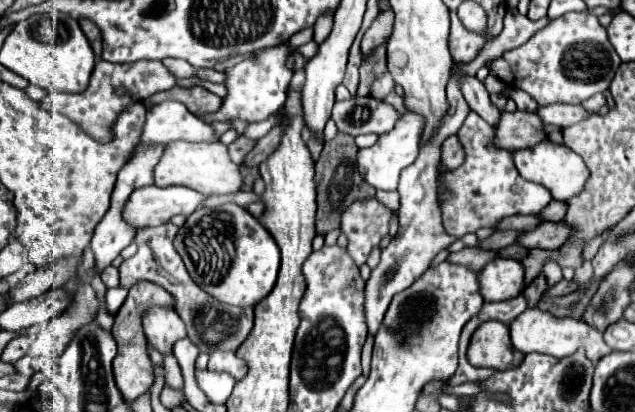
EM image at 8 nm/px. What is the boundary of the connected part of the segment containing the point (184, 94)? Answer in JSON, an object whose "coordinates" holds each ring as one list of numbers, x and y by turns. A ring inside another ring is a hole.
{"coordinates":[[172,88,168,92,158,92,154,96,150,96,146,102,164,102,164,100,178,100,182,104,186,104,186,108,200,116,206,112,216,112,216,108,220,108,222,98,214,96,212,92,204,90,204,88]]}

